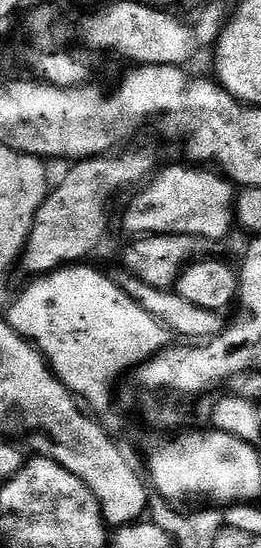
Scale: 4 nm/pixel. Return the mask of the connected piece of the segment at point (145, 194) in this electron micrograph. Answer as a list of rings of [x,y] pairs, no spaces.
[[[199,165],[186,166],[164,166],[146,186],[128,198],[132,199],[123,211],[123,227],[128,236],[192,235],[218,241],[230,233],[231,226],[236,226],[236,184],[218,170],[204,169]]]

